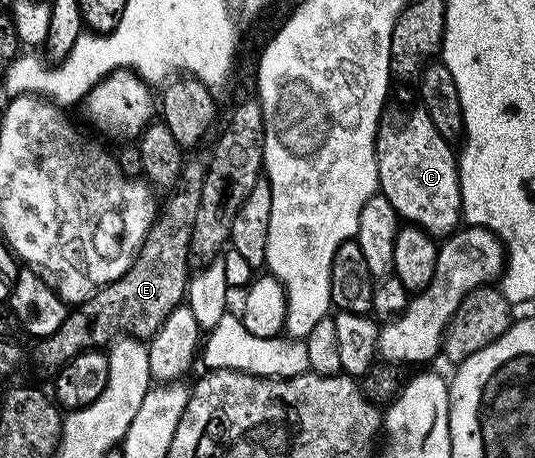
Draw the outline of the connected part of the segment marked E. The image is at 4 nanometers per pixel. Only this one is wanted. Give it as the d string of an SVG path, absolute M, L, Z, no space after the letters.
M188 158L183 165L183 174L177 186L170 192L167 204L162 204L161 210L155 216L155 224L149 229L145 241L139 250L139 256L133 261L130 269L120 279L113 281L108 287L100 289L93 298L86 303L78 304L68 314L64 323L56 332L47 338L40 338L35 343L35 359L50 373L58 372L66 367L69 360L83 351L103 349L112 339L120 333L131 335L135 339L150 341L162 323L173 313L175 307L184 302L187 294L189 270L187 271L187 259L192 258L191 253L191 226L197 221L197 209L203 192L203 178L207 175L204 160Z

